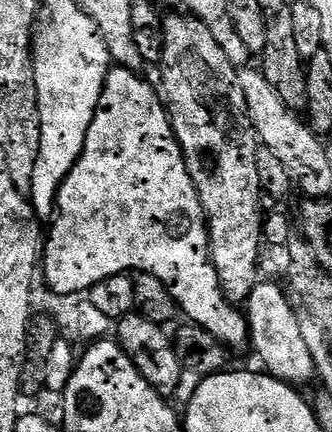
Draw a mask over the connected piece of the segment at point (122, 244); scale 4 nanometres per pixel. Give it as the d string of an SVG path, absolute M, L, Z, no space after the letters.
M117 65L111 66L104 93L100 93L100 105L96 109L96 117L92 117L92 129L88 129L88 137L84 141L84 153L76 161L76 165L64 177L64 181L58 190L58 206L54 213L54 218L48 227L48 234L44 239L44 250L40 256L40 275L46 278L46 283L58 295L74 295L77 291L89 292L92 285L104 281L104 277L113 275L124 275L127 273L152 273L152 277L160 277L164 285L168 285L168 293L176 297L178 306L185 318L197 325L208 329L220 342L228 348L246 347L250 342L250 325L241 310L235 304L226 300L226 295L222 292L220 277L216 277L216 269L210 260L210 230L206 228L206 215L202 212L202 202L198 196L198 191L194 188L194 182L189 173L186 172L186 162L182 156L182 150L178 144L178 138L174 135L174 130L170 128L170 116L166 114L166 105L160 94L159 88L154 87L143 76L136 71L129 71L126 67Z

